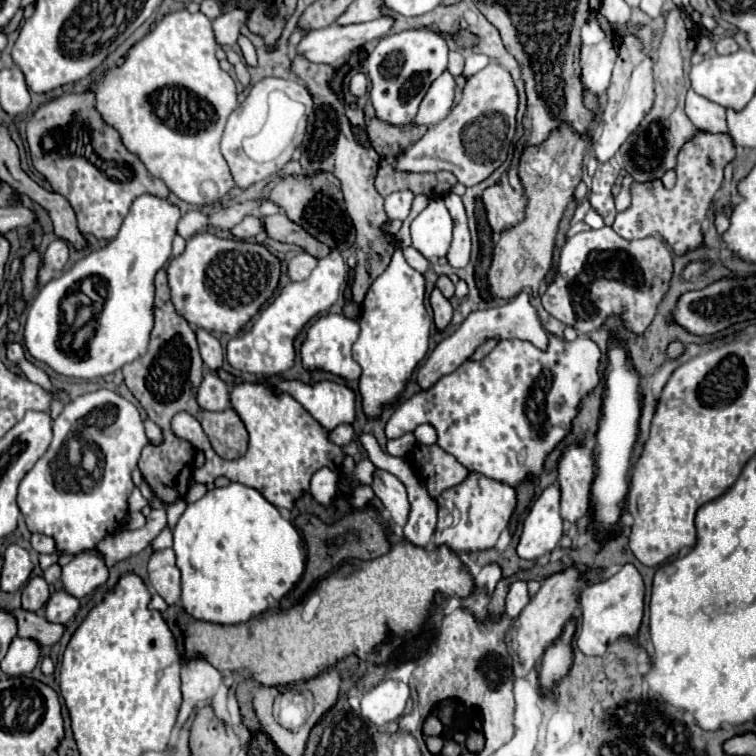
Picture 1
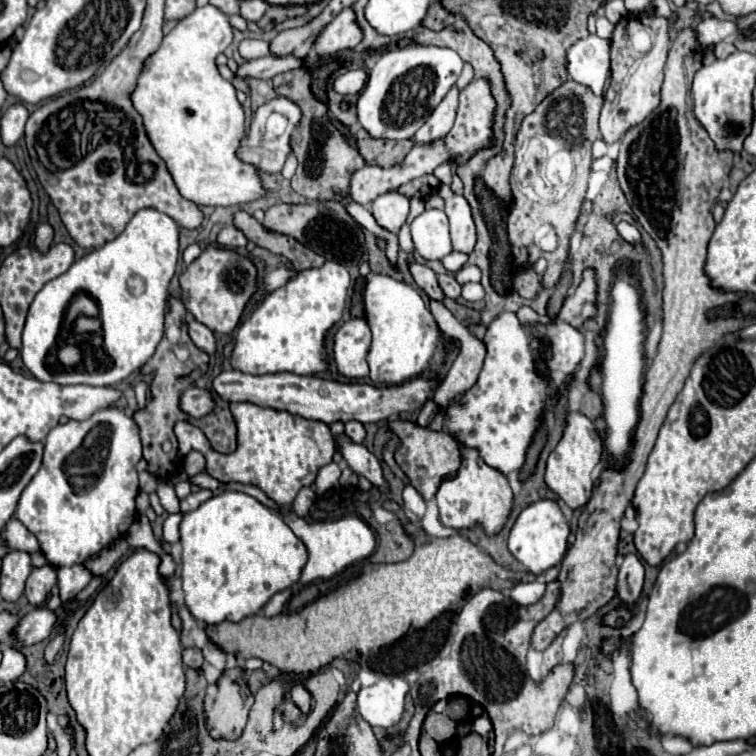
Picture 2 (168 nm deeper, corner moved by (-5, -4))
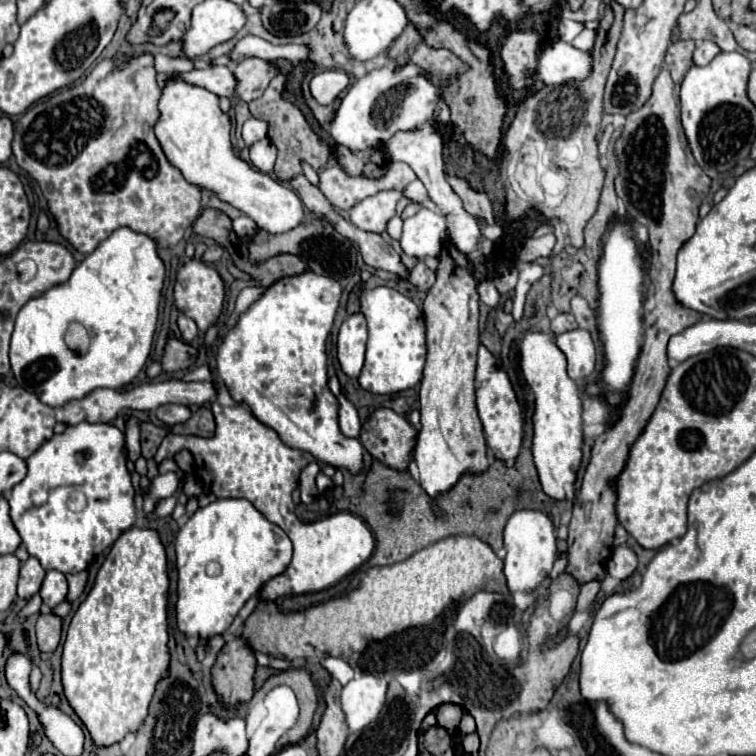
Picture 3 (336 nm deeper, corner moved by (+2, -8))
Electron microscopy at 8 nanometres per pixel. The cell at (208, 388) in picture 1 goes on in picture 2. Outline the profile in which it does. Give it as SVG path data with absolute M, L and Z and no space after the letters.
M192 386L182 394L180 408L194 418L202 418L216 408L216 400L214 400L214 394L210 394L210 388Z

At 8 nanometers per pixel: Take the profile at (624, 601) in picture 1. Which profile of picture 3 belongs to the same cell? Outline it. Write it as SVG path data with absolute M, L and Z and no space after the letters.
M617 546L607 560L607 574L611 574L617 580L629 578L637 568L637 556L629 546Z

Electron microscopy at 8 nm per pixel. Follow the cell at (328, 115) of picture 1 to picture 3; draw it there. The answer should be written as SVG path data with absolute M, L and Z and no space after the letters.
M277 74L271 80L271 84L267 86L267 90L263 92L263 96L253 100L253 102L249 102L249 110L251 110L251 114L255 118L263 118L269 124L269 132L267 134L269 134L271 142L277 146L277 150L279 150L277 164L275 164L275 174L277 174L279 180L289 180L291 176L301 174L301 162L311 164L315 170L325 166L325 162L331 156L331 150L311 130L311 126L307 124L307 120L303 116L303 112L295 104L283 100L283 96L281 96L283 88L285 88L285 76Z

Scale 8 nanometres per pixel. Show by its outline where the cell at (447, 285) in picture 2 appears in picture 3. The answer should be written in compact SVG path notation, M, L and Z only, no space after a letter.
M417 260L417 264L415 264L415 268L411 268L409 270L409 274L407 274L407 282L409 284L413 284L417 290L429 290L433 284L435 284L435 272L433 270L429 270L425 264L423 264L423 260Z

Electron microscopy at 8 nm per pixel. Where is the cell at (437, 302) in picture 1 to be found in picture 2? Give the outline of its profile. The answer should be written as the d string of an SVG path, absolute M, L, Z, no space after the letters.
M410 264L410 270L412 270L412 276L416 280L416 284L428 294L430 300L438 300L438 302L444 302L444 294L438 286L438 280L436 280L436 274L428 268L428 266L422 266L422 264Z

